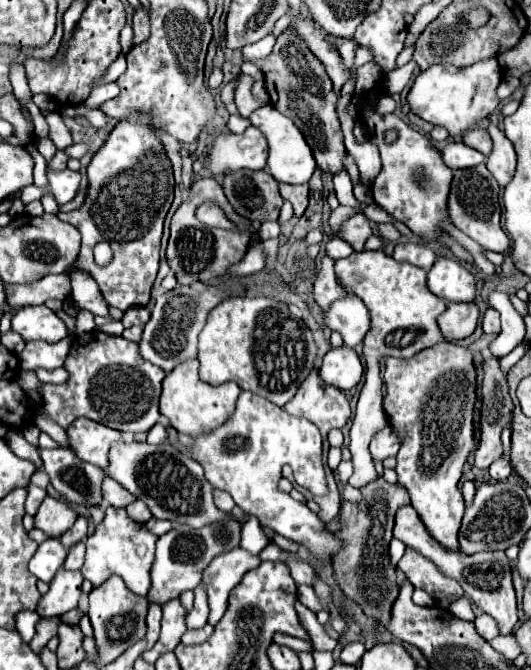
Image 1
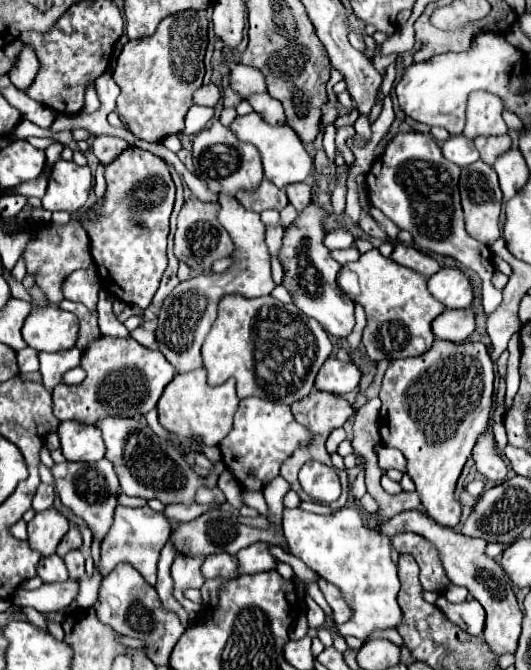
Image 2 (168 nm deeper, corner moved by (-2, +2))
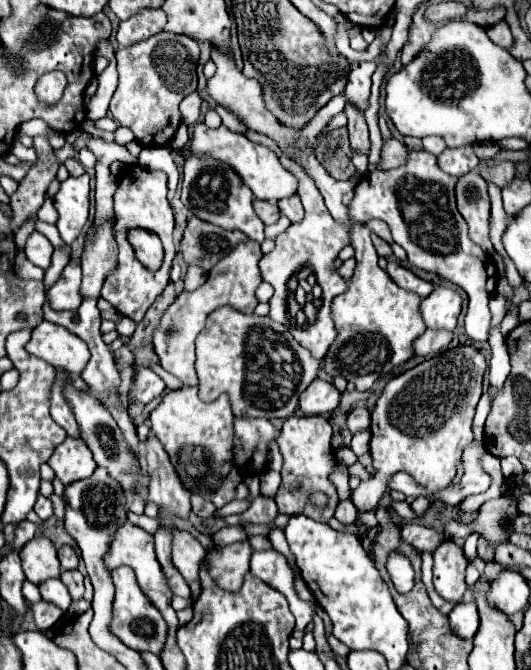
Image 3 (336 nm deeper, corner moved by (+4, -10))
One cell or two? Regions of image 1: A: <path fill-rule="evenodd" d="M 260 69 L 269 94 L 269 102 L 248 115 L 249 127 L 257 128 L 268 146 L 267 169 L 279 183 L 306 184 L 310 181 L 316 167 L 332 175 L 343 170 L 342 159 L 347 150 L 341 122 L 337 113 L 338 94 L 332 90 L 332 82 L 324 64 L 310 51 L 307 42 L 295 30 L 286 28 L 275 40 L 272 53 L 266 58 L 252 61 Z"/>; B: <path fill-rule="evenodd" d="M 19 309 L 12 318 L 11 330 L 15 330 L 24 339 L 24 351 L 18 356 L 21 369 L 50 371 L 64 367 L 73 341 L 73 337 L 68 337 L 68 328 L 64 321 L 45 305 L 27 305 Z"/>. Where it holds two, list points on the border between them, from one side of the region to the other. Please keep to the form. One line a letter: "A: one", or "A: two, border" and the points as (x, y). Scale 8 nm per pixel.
A: two, border (269, 102), (283, 113), (299, 130), (311, 150), (317, 166)
B: two, border (67, 337), (53, 343), (42, 340), (25, 343)

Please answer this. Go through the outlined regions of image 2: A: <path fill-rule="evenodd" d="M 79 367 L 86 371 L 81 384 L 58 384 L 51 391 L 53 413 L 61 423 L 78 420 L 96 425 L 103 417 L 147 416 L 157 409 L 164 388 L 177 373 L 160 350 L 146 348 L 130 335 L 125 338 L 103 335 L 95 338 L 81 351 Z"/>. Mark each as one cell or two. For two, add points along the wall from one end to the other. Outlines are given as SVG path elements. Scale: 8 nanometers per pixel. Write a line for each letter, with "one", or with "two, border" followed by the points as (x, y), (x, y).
A: one

